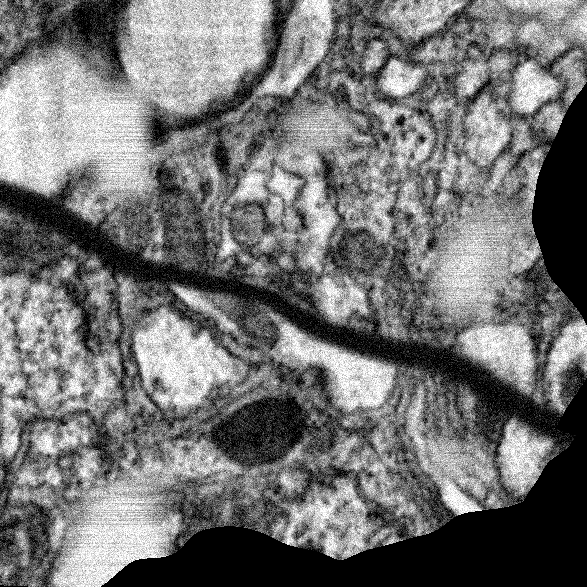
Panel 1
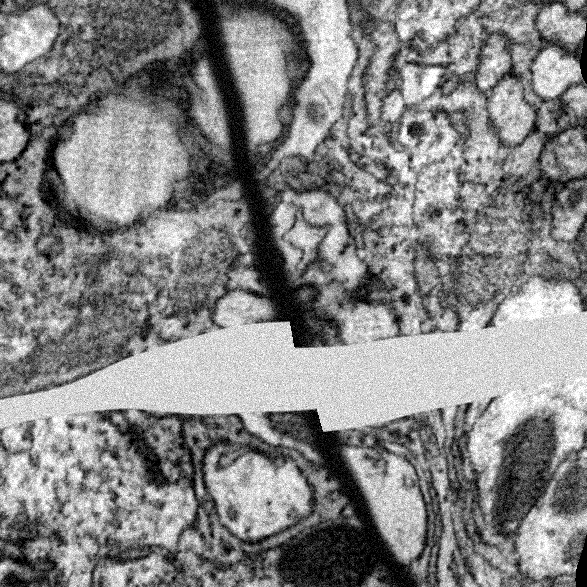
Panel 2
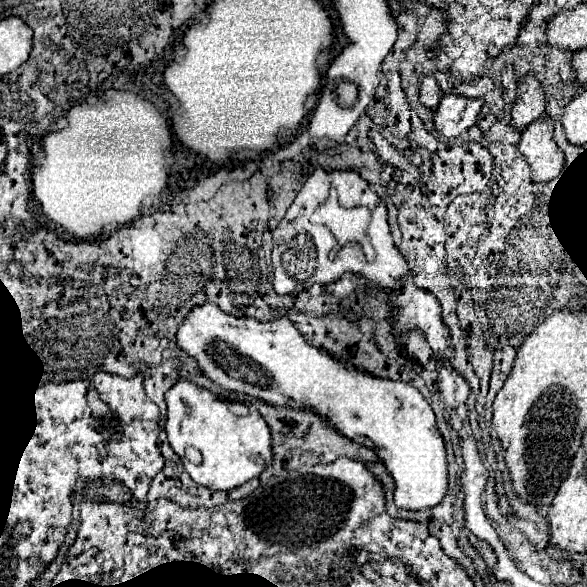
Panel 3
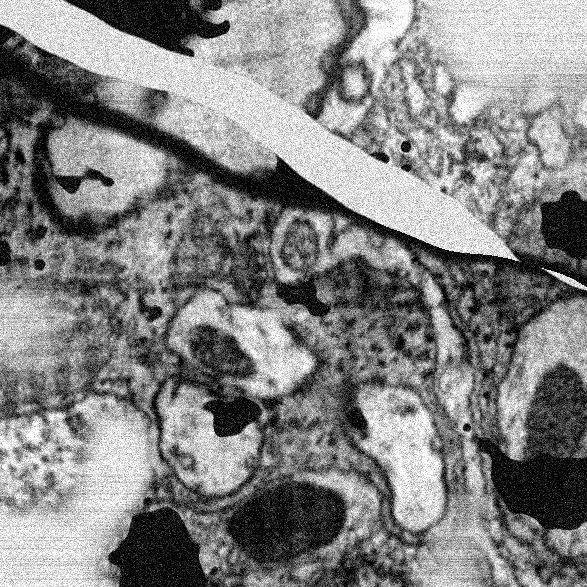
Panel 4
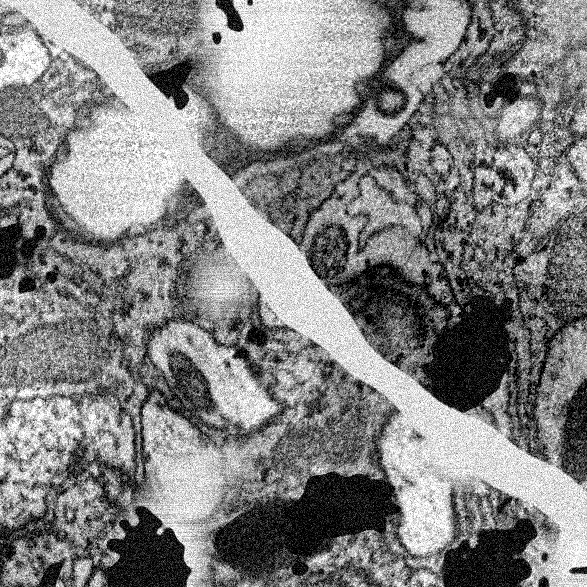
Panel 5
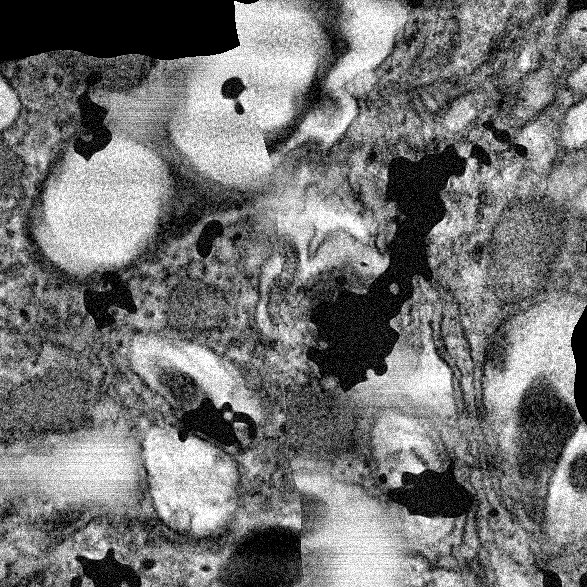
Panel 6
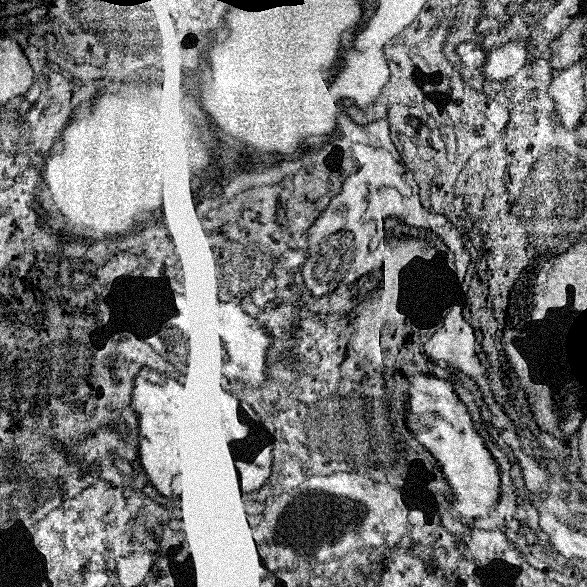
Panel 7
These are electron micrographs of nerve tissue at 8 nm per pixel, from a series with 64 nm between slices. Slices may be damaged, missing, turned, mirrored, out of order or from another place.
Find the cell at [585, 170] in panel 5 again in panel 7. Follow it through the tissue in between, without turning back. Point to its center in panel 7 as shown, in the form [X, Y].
[566, 92]

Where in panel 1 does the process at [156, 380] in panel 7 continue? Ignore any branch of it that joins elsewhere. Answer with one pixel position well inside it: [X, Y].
[182, 370]

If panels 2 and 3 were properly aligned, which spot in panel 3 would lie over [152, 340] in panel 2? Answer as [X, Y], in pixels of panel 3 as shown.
[127, 356]

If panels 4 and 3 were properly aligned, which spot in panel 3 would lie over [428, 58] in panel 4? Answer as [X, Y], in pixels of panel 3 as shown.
[419, 70]

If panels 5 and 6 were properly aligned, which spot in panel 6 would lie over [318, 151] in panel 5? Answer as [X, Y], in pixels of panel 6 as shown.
[267, 205]

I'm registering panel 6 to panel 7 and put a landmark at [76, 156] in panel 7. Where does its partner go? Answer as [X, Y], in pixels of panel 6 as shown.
[71, 190]

